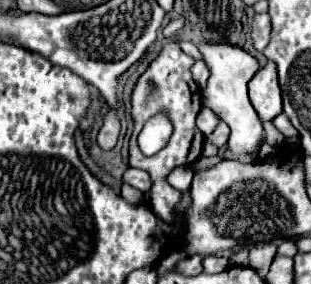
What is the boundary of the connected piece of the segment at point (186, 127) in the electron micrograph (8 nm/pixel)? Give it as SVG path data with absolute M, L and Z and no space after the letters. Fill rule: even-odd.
M170 42L162 48L162 52L158 54L158 58L148 66L148 70L138 78L138 84L132 92L132 120L134 120L134 132L132 132L132 138L130 138L130 166L132 168L142 168L146 170L150 176L152 176L152 190L146 194L148 202L152 204L154 212L164 218L164 220L172 220L172 208L178 204L180 200L180 192L174 190L168 182L166 182L166 176L170 174L172 168L176 166L186 166L190 164L192 160L196 160L202 152L202 146L204 146L204 136L202 132L198 132L194 120L202 108L202 96L200 96L200 88L196 86L196 82L192 80L192 72L190 68L194 66L194 58L184 54L182 48L176 44L176 42ZM156 112L168 112L170 114L170 120L172 120L172 126L174 126L174 134L168 142L166 148L162 148L156 156L144 156L138 148L138 134L144 126L144 122L154 116Z

